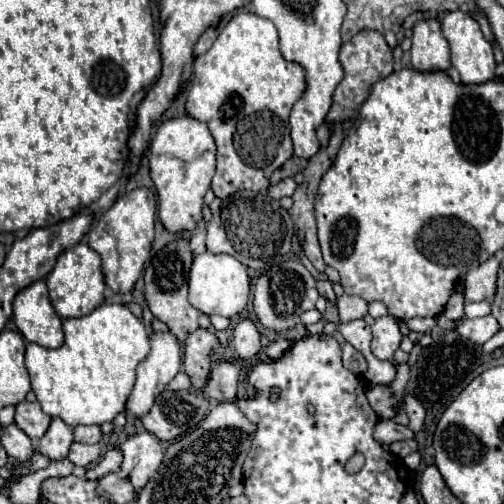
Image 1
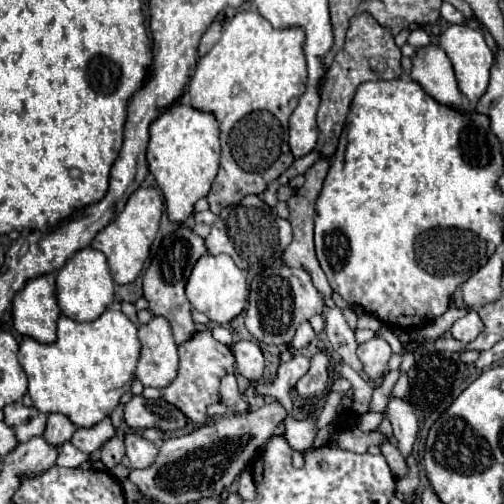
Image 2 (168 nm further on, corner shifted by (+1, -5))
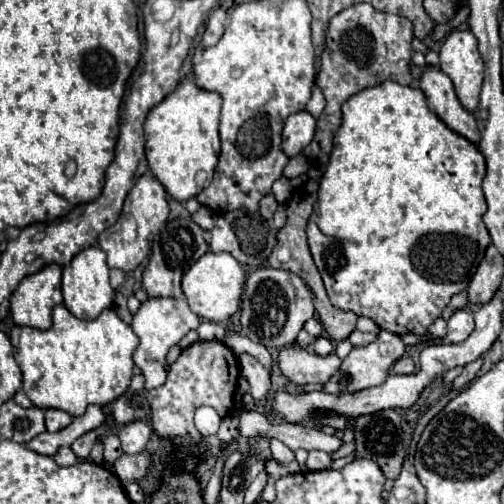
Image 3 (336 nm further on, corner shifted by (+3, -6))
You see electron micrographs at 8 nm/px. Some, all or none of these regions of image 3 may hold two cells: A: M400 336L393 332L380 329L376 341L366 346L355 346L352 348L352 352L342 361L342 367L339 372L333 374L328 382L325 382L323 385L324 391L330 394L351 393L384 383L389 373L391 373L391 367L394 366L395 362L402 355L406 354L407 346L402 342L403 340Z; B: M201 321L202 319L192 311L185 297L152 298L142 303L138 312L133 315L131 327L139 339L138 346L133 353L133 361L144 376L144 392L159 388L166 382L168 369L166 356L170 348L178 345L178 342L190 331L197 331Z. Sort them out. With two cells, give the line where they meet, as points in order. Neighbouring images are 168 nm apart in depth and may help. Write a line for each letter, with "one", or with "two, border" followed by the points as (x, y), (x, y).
A: one
B: one

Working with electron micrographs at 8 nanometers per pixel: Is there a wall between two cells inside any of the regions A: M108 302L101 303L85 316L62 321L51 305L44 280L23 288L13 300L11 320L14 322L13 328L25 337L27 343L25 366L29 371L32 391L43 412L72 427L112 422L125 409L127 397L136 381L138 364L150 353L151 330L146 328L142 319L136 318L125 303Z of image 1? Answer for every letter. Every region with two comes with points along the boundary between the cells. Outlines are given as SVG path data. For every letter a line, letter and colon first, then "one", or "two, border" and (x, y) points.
A: two, border (62, 321), (61, 328), (64, 340), (58, 347), (50, 348), (38, 343), (27, 343)

